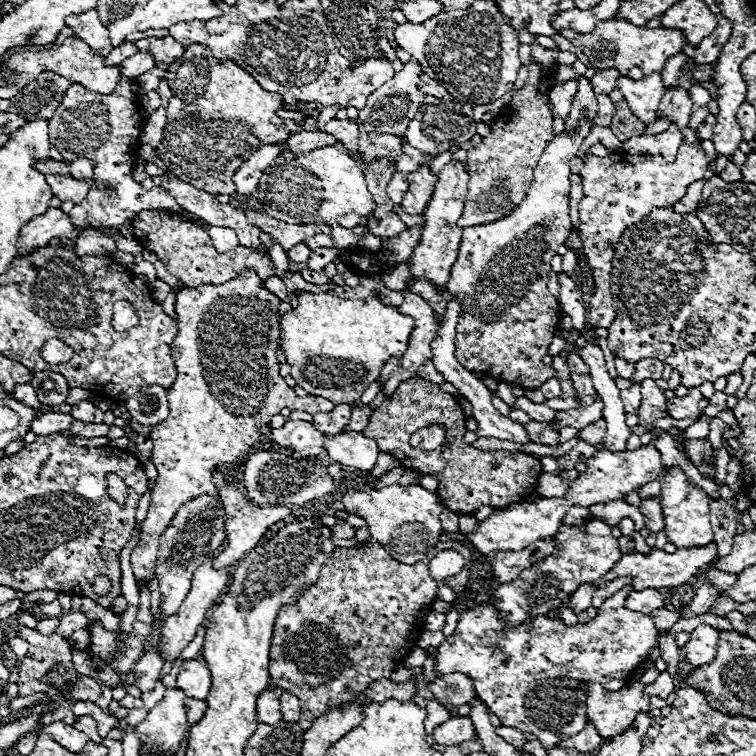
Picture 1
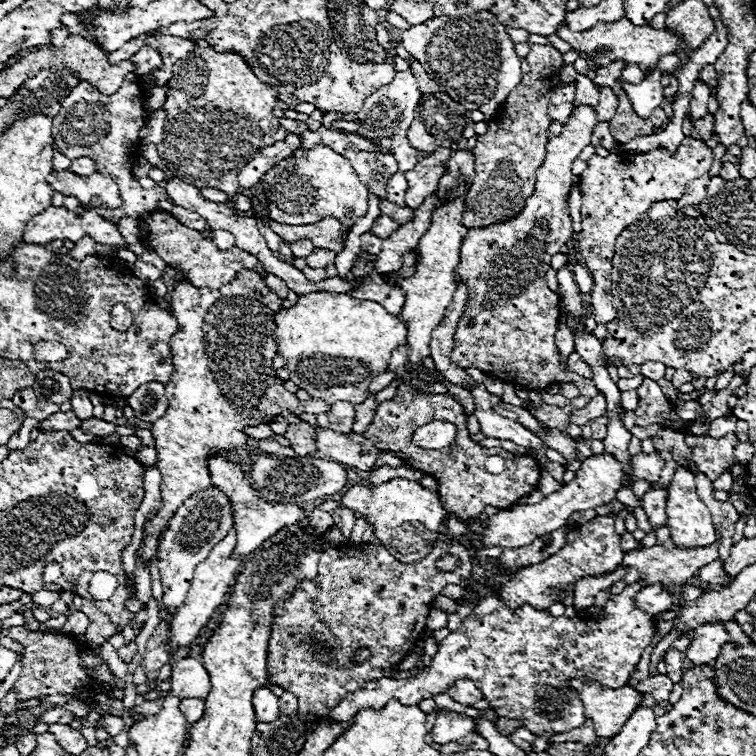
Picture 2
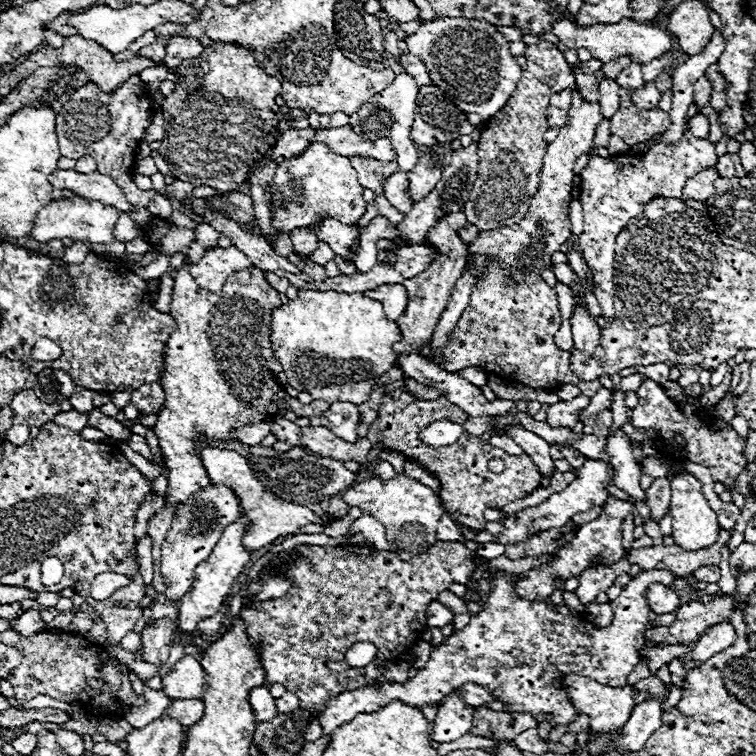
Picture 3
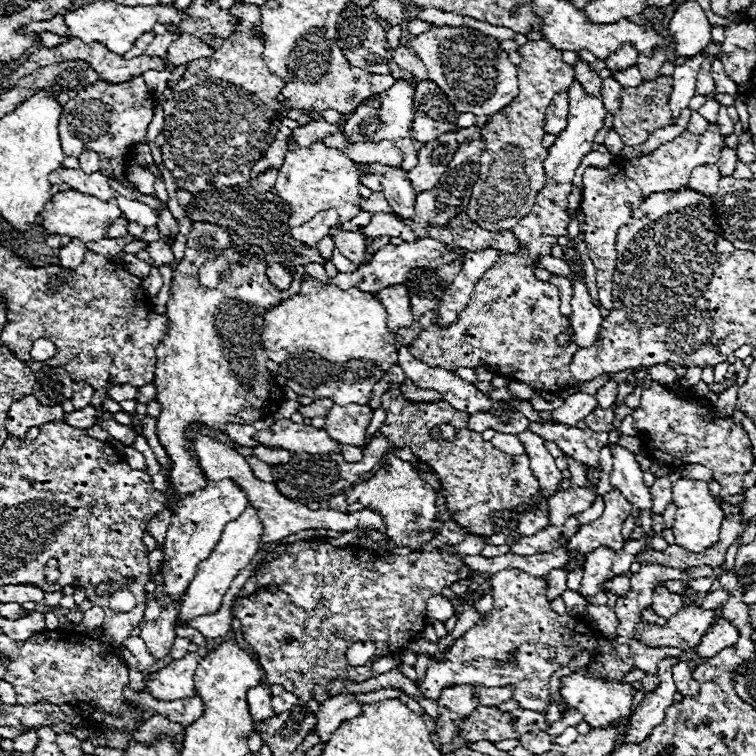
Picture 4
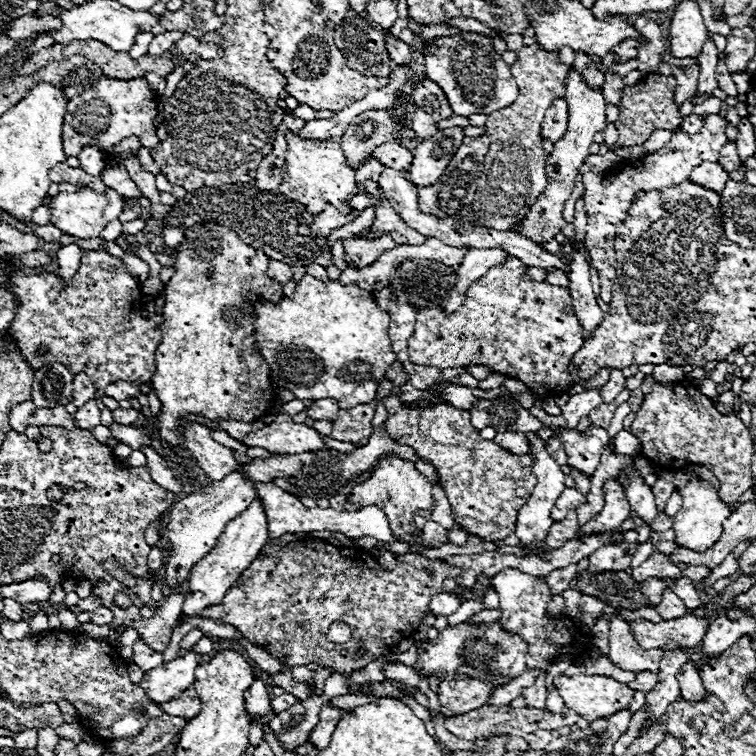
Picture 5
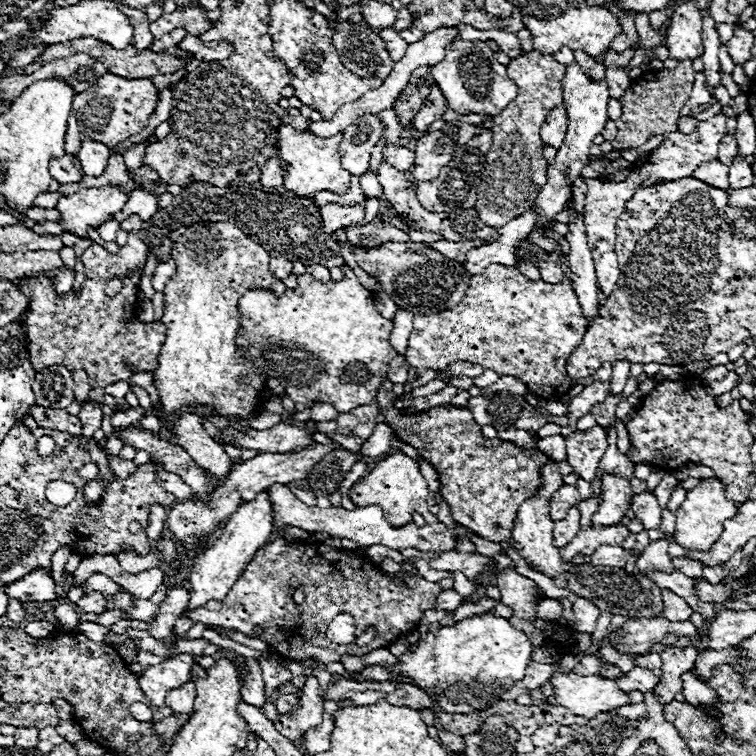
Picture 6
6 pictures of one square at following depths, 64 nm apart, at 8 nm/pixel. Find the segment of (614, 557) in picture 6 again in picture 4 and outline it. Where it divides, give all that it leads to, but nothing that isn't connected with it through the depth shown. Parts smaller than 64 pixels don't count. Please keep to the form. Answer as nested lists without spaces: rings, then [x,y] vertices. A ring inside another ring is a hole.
[[[644,538],[626,540],[626,544],[622,546],[620,552],[614,552],[606,546],[600,546],[594,552],[590,552],[584,562],[584,578],[582,578],[582,586],[578,592],[582,596],[598,594],[600,584],[604,584],[604,580],[608,580],[608,576],[618,576],[618,574],[624,574],[626,570],[630,570],[632,560],[642,550],[642,546],[644,546]]]

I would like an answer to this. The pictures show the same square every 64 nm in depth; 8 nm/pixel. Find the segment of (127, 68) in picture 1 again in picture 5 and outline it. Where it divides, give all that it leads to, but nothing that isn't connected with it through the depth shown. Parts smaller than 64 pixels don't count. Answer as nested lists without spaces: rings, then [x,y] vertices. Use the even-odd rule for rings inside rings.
[[[180,30],[154,36],[154,40],[152,40],[150,48],[148,48],[148,54],[152,54],[152,56],[164,56],[172,48],[172,44],[178,42],[182,36],[184,36],[184,32],[180,32]]]

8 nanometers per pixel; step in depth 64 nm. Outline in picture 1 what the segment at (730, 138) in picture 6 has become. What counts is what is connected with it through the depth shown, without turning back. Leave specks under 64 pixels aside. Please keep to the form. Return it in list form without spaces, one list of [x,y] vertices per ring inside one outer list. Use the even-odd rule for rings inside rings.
[[[726,164],[726,168],[720,172],[720,178],[724,180],[724,182],[736,182],[736,180],[742,180],[742,172],[740,172],[740,168],[736,166],[736,164]]]

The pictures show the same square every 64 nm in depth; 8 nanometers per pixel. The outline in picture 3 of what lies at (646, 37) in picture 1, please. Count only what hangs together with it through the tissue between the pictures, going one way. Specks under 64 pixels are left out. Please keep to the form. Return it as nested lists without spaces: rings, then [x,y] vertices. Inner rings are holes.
[[[566,12],[564,16],[560,16],[558,20],[552,22],[552,34],[568,48],[574,48],[574,50],[588,48],[592,58],[596,58],[604,64],[622,54],[630,54],[634,62],[646,64],[646,62],[658,58],[660,54],[668,54],[672,50],[672,36],[668,36],[666,30],[660,30],[660,28],[654,28],[648,24],[636,24],[634,20],[620,20],[616,24],[594,24],[592,28],[580,28],[580,26],[576,26],[574,16],[570,12]]]

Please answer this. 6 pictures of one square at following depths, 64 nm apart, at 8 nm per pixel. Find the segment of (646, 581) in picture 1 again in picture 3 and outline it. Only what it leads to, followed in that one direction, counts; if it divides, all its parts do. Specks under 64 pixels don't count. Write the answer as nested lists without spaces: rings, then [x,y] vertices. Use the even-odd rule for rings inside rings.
[[[722,530],[720,540],[712,544],[710,548],[702,548],[696,552],[682,550],[680,546],[652,546],[652,548],[640,548],[636,552],[630,552],[628,560],[632,564],[638,564],[640,568],[660,568],[660,570],[670,570],[676,572],[678,578],[690,576],[696,568],[700,566],[718,566],[720,564],[720,550],[724,544],[728,544],[732,538],[732,532]]]

